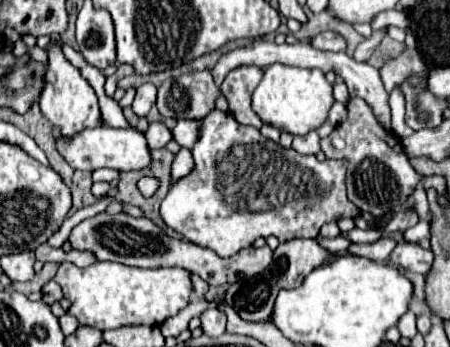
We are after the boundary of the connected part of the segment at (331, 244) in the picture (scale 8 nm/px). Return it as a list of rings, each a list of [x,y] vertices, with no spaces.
[[[339,235],[339,237],[335,237],[335,239],[323,239],[323,237],[317,237],[317,241],[319,241],[327,251],[331,251],[331,253],[347,251],[347,249],[349,249],[349,245],[351,245],[351,241],[349,241],[349,239],[345,239],[343,235]]]

